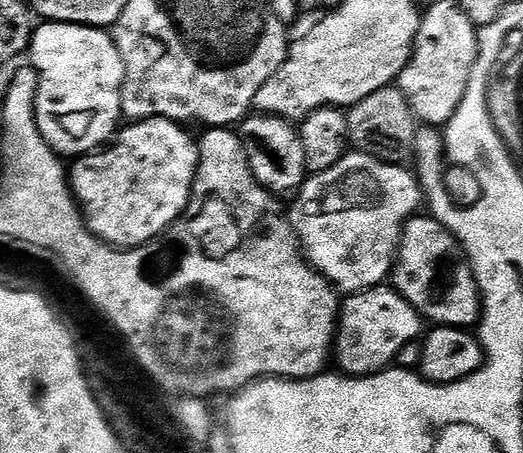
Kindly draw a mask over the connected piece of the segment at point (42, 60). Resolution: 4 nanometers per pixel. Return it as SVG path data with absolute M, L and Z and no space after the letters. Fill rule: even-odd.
M44 21L35 26L32 34L31 57L31 68L38 75L36 122L51 149L65 158L75 159L93 152L101 144L100 129L105 129L109 135L117 132L122 121L120 92L124 86L124 64L111 32L94 29L91 25Z

